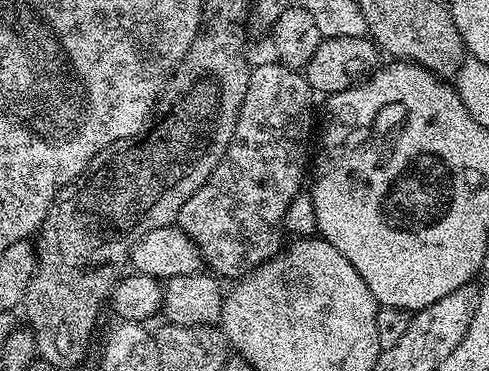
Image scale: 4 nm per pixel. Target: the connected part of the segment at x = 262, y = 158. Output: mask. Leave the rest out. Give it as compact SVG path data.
M267 61L259 66L256 64L252 68L249 87L245 91L245 103L241 103L233 139L221 163L217 163L213 175L209 175L207 182L189 198L185 207L181 207L177 218L178 228L183 229L185 235L189 235L191 242L199 249L202 264L220 278L246 277L280 252L285 241L285 211L289 203L300 196L303 172L306 169L308 172L309 169L307 144L311 141L313 90L300 70L275 61Z

